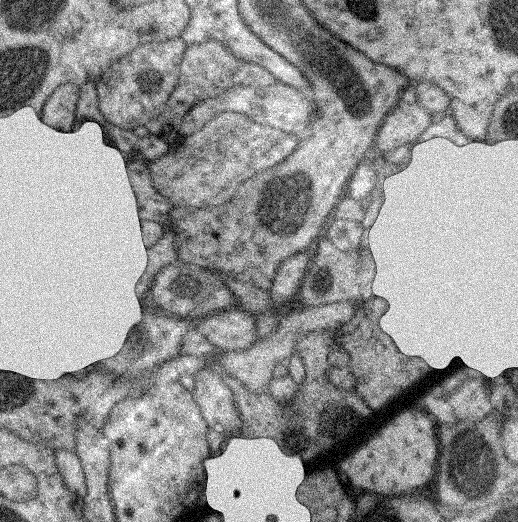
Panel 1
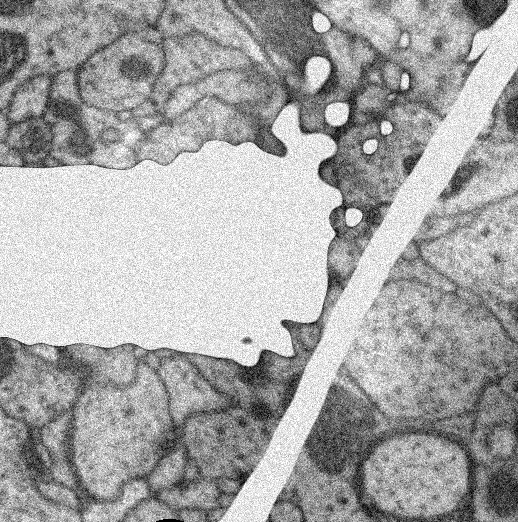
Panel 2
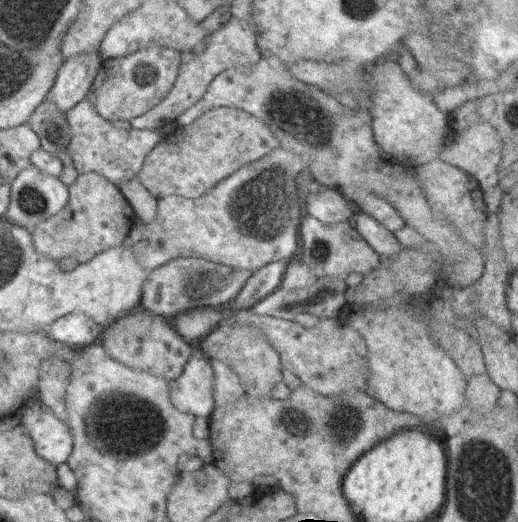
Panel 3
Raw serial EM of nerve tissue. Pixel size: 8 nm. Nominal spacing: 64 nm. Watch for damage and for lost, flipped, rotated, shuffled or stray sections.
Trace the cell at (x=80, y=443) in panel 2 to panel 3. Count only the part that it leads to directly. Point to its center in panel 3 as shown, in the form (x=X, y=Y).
(x=127, y=435)

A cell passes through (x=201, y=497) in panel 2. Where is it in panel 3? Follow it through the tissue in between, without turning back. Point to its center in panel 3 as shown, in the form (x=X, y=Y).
(x=195, y=496)

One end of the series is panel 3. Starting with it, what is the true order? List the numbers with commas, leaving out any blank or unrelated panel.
3, 1, 2

